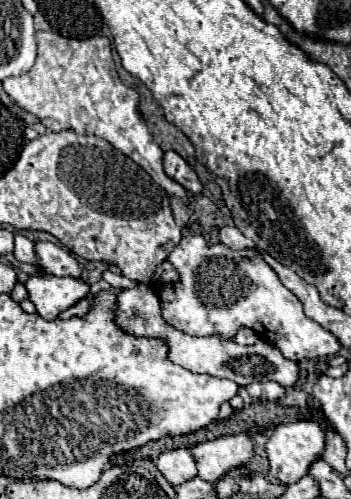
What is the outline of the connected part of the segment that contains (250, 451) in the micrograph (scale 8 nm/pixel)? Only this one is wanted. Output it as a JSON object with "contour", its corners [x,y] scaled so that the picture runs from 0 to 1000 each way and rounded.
{"contour":[[[701,868],[650,872],[547,896],[547,916],[558,924],[564,952],[593,968],[615,968],[650,944],[701,936],[724,916],[724,892]]]}

